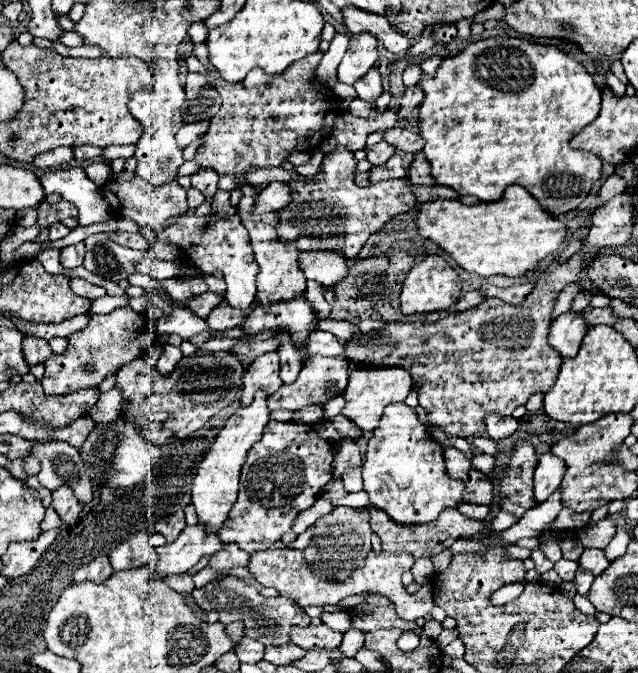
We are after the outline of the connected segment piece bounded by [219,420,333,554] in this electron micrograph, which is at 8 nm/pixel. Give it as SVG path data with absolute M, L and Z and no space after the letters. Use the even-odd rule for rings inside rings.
M293 422L267 424L263 438L253 444L241 468L241 490L227 524L219 530L223 542L233 542L241 550L253 554L267 550L279 542L281 534L291 530L295 516L313 506L317 494L331 480L333 446L315 430L295 432Z

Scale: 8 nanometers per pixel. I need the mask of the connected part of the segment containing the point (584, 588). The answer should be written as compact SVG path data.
M577 570L575 572L575 584L577 584L577 592L581 594L581 596L587 596L589 594L589 588L591 588L591 584L593 584L593 574L591 572L587 572L587 570Z

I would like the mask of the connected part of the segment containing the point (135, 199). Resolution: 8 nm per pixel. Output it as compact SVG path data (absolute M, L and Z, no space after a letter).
M135 176L129 182L109 180L105 186L99 188L99 192L105 196L105 200L119 216L131 218L139 226L151 228L159 240L179 246L185 260L195 262L197 268L203 268L203 272L221 270L227 282L225 298L229 306L247 310L255 302L255 278L259 274L259 264L255 262L247 228L241 224L241 218L237 214L225 218L195 216L195 214L189 216L187 192L179 188L177 182L165 184L163 188L153 188L151 184Z

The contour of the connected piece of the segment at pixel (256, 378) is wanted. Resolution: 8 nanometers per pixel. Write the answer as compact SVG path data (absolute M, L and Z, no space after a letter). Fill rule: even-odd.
M269 352L253 360L253 364L243 374L243 394L241 404L249 406L253 402L255 390L265 390L267 394L277 392L283 382L279 380L279 354Z

